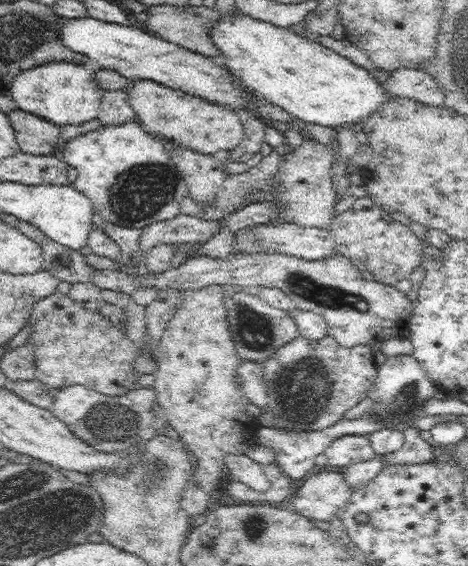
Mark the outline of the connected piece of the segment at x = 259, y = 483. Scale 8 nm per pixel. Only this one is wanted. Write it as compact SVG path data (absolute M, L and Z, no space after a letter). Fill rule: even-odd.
M229 454L223 458L223 466L227 469L228 479L230 481L244 483L246 486L254 489L258 494L263 494L270 488L270 481L262 465L256 463L244 455Z

